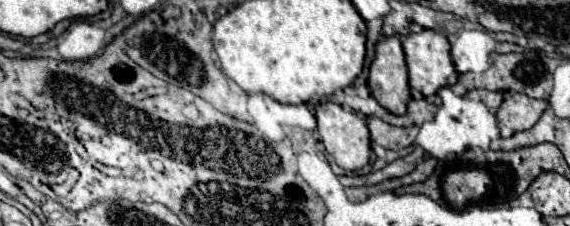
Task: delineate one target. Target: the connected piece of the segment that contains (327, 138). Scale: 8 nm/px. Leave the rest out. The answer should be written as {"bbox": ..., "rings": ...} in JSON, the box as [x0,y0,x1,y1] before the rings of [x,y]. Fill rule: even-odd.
{"bbox":[315,103,369,171],"rings":[[[321,103],[315,105],[315,117],[317,117],[317,131],[319,131],[319,139],[323,141],[327,153],[335,159],[335,163],[343,169],[355,171],[361,169],[369,163],[369,129],[365,125],[363,119],[359,119],[355,113],[345,111],[341,105],[337,103]]]}

